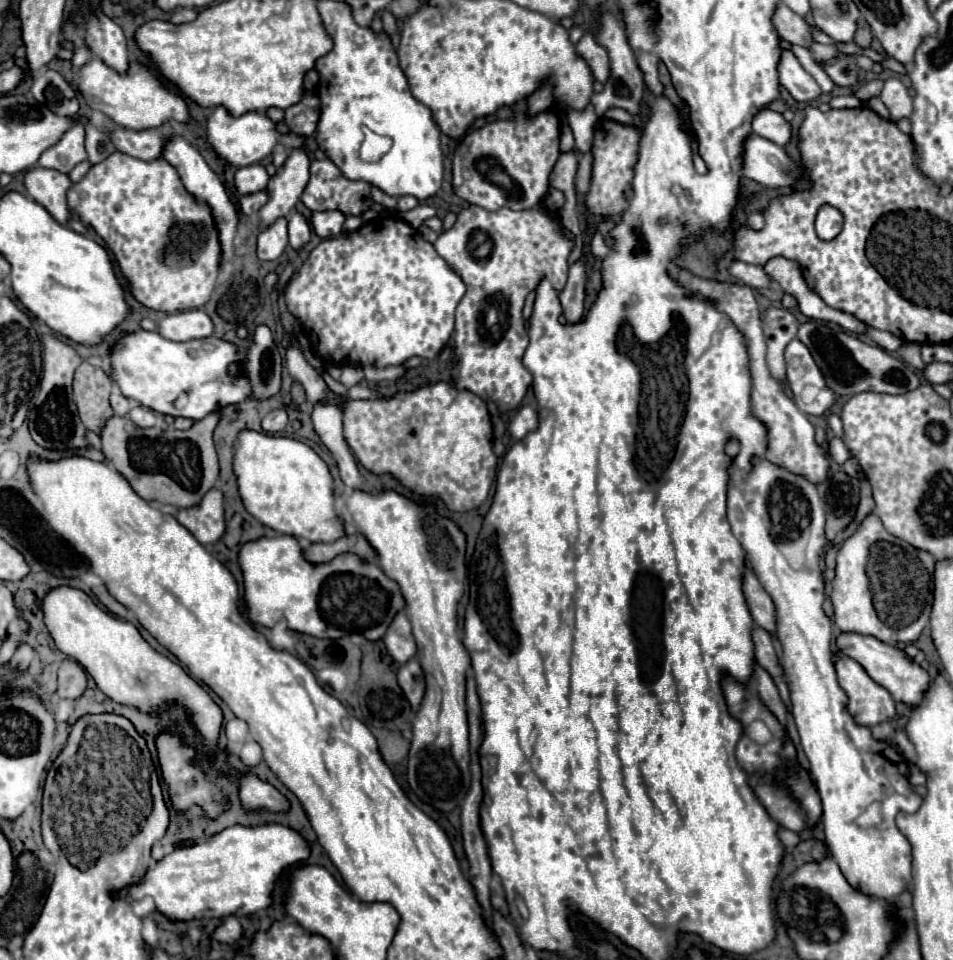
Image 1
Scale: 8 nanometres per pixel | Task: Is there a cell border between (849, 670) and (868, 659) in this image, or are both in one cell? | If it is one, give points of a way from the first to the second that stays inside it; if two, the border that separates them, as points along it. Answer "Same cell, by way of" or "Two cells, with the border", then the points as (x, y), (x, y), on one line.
Two cells, with the border (840, 655), (851, 657), (851, 659), (857, 661), (865, 669), (867, 675), (875, 683), (885, 687), (897, 702)

